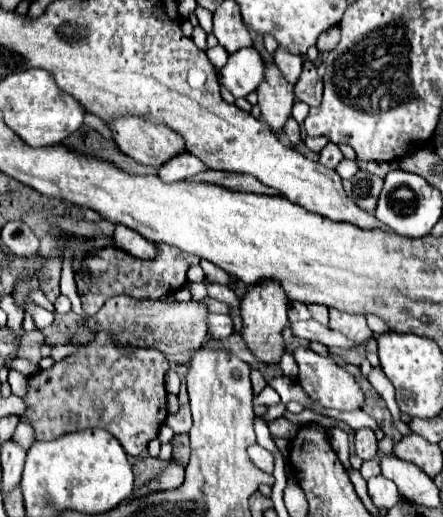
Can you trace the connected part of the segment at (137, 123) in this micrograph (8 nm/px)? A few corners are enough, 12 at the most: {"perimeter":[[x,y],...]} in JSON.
{"perimeter":[[148,118],[110,124],[120,150],[144,166],[186,154],[184,138]]}

